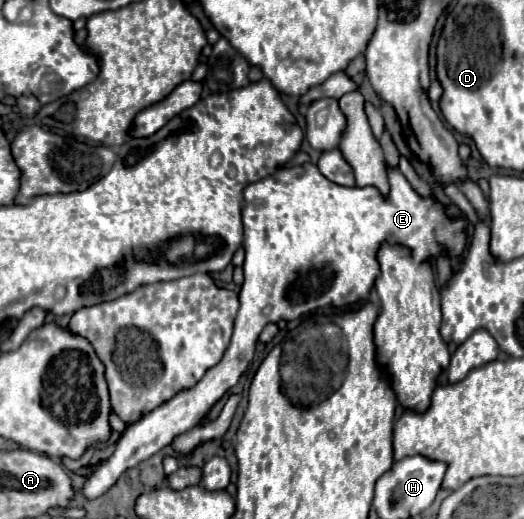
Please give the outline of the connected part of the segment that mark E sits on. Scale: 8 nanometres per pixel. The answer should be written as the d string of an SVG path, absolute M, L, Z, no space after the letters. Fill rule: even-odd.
M306 162L292 168L280 168L272 176L266 176L246 186L244 190L246 204L242 206L244 250L246 250L244 284L240 290L240 310L234 322L232 342L224 352L224 358L214 368L210 368L194 388L178 392L172 400L158 406L150 414L142 416L136 424L130 424L122 434L122 438L118 440L114 454L86 478L82 486L84 498L94 500L102 496L116 484L116 480L122 476L124 470L134 468L142 460L148 460L164 446L168 446L176 436L198 426L200 420L208 414L208 410L226 394L226 390L230 390L238 382L240 374L248 368L254 356L254 346L258 342L258 336L268 322L296 320L316 308L328 308L328 306L342 308L368 298L376 278L380 276L380 264L376 260L376 254L382 242L402 244L410 248L412 256L418 262L432 262L440 256L460 256L464 252L468 242L468 232L466 232L468 222L464 218L448 218L444 204L438 202L436 198L420 196L398 168L388 166L388 182L390 182L390 194L384 198L380 190L374 186L348 188L330 182L320 174L316 164ZM264 308L270 308L270 312L264 314Z

